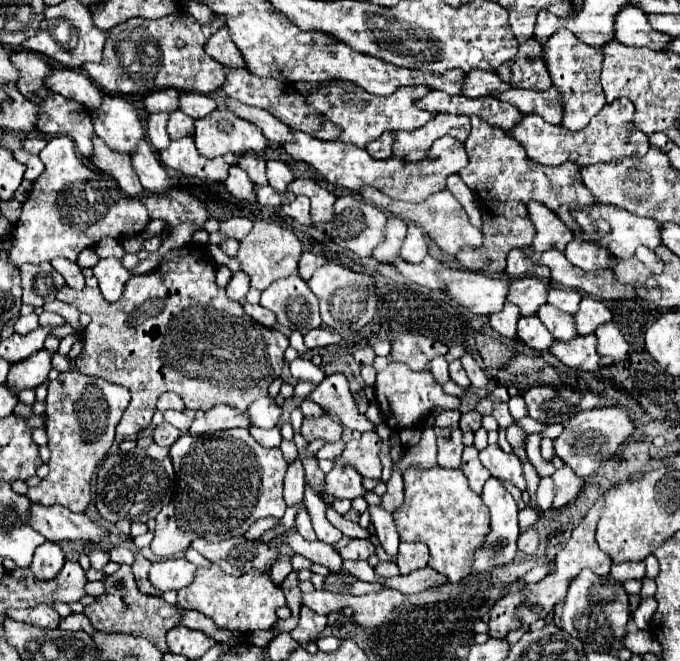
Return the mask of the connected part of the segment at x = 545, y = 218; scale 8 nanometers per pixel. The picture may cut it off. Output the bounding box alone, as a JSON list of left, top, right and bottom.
[528,202,574,252]

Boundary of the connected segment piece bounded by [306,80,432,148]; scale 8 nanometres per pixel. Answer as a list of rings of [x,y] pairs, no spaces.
[[[332,80],[326,86],[312,88],[310,94],[306,96],[306,102],[324,120],[330,120],[336,126],[340,126],[340,134],[336,138],[338,142],[346,142],[346,144],[354,144],[358,148],[364,148],[368,142],[382,136],[384,132],[414,130],[414,128],[424,126],[432,118],[432,114],[418,110],[414,106],[414,100],[422,98],[428,92],[430,92],[430,88],[424,88],[424,86],[418,86],[418,88],[402,86],[390,96],[374,96],[374,94],[368,94],[366,90],[362,90],[354,82]]]

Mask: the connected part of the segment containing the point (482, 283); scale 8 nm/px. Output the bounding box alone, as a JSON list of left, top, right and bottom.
[440,268,510,314]

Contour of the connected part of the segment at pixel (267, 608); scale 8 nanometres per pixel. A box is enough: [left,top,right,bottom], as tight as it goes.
[178,564,286,636]

